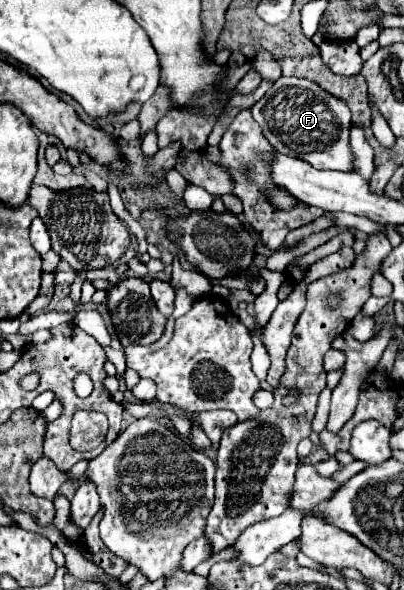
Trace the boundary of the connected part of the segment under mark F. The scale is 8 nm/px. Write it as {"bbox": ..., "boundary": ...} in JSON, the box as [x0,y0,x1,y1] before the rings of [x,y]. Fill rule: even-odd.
{"bbox":[251,76,353,170],"boundary":[[[281,76],[251,112],[277,152],[309,162],[317,170],[353,170],[353,152],[349,146],[351,110],[341,98],[329,94],[315,82]]]}

